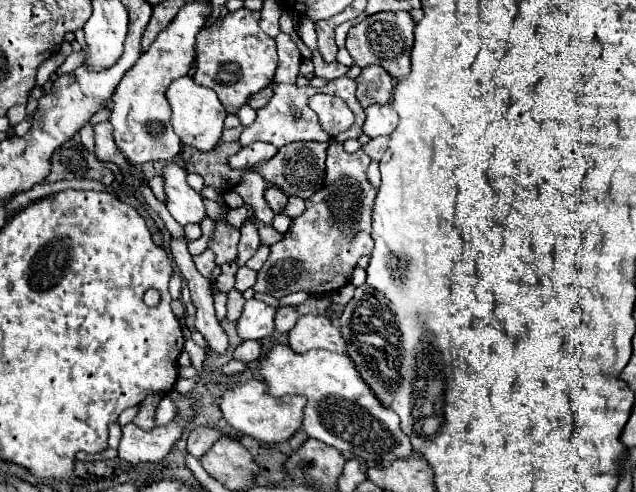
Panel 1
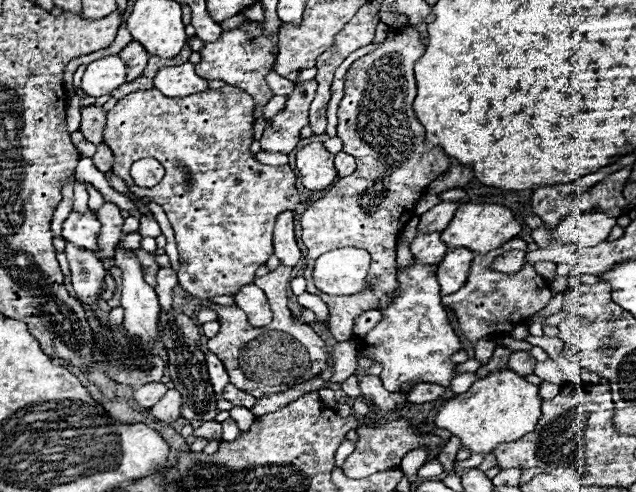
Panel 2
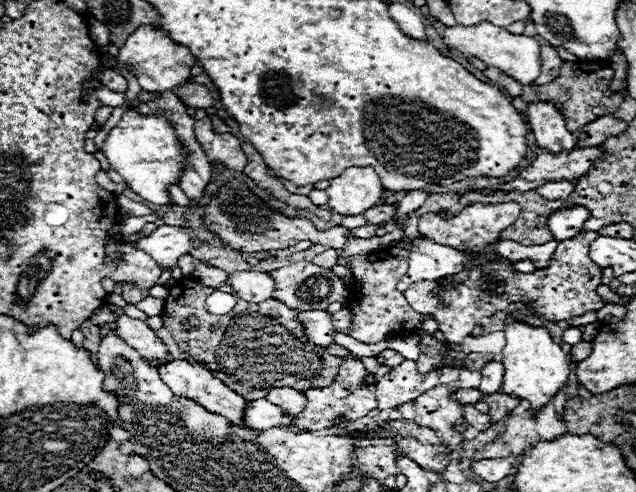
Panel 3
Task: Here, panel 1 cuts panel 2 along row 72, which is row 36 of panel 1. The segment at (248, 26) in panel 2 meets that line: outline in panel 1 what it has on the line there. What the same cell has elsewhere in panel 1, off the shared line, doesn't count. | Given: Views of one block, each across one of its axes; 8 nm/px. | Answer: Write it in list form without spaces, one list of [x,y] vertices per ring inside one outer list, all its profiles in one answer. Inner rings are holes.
[[[242,8],[226,12],[224,18],[216,18],[198,34],[194,82],[212,88],[230,114],[238,112],[254,92],[272,84],[276,72],[276,42],[260,30],[258,20],[260,12]]]

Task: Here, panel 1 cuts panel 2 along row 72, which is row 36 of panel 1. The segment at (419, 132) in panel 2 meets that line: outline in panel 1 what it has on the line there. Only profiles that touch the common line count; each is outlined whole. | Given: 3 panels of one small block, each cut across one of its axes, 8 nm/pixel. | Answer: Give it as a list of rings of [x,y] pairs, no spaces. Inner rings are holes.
[[[380,12],[374,16],[366,16],[360,24],[352,26],[346,36],[346,50],[352,54],[354,64],[360,68],[378,64],[392,78],[402,80],[410,72],[410,50],[414,44],[414,20],[408,12]]]

